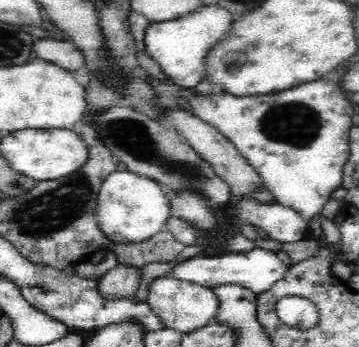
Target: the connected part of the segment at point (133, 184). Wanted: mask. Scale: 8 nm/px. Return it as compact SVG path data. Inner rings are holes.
M114 170L100 186L95 217L100 231L108 239L118 243L143 242L163 231L163 226L170 217L164 187L146 176Z

